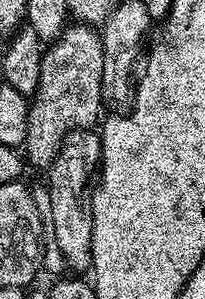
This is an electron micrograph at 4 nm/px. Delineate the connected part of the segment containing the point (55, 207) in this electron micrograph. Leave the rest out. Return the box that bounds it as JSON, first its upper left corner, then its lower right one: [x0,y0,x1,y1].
[45,129,102,271]

